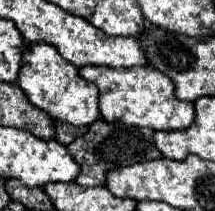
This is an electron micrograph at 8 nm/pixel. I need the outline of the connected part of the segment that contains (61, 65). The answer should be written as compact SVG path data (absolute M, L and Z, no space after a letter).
M29 44L23 52L23 64L17 76L19 88L25 92L27 100L47 112L53 120L63 120L73 126L89 126L101 118L97 110L97 86L89 84L79 76L77 66L69 64L59 52L49 44Z

